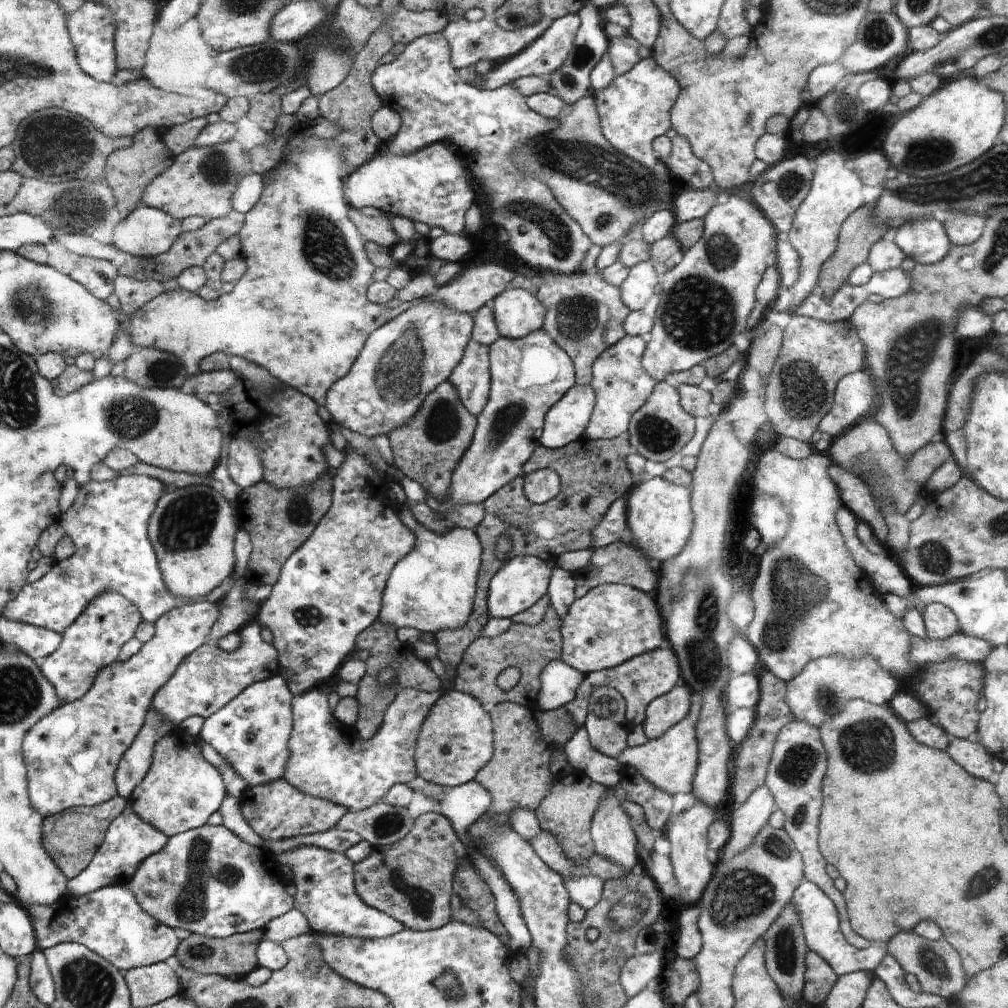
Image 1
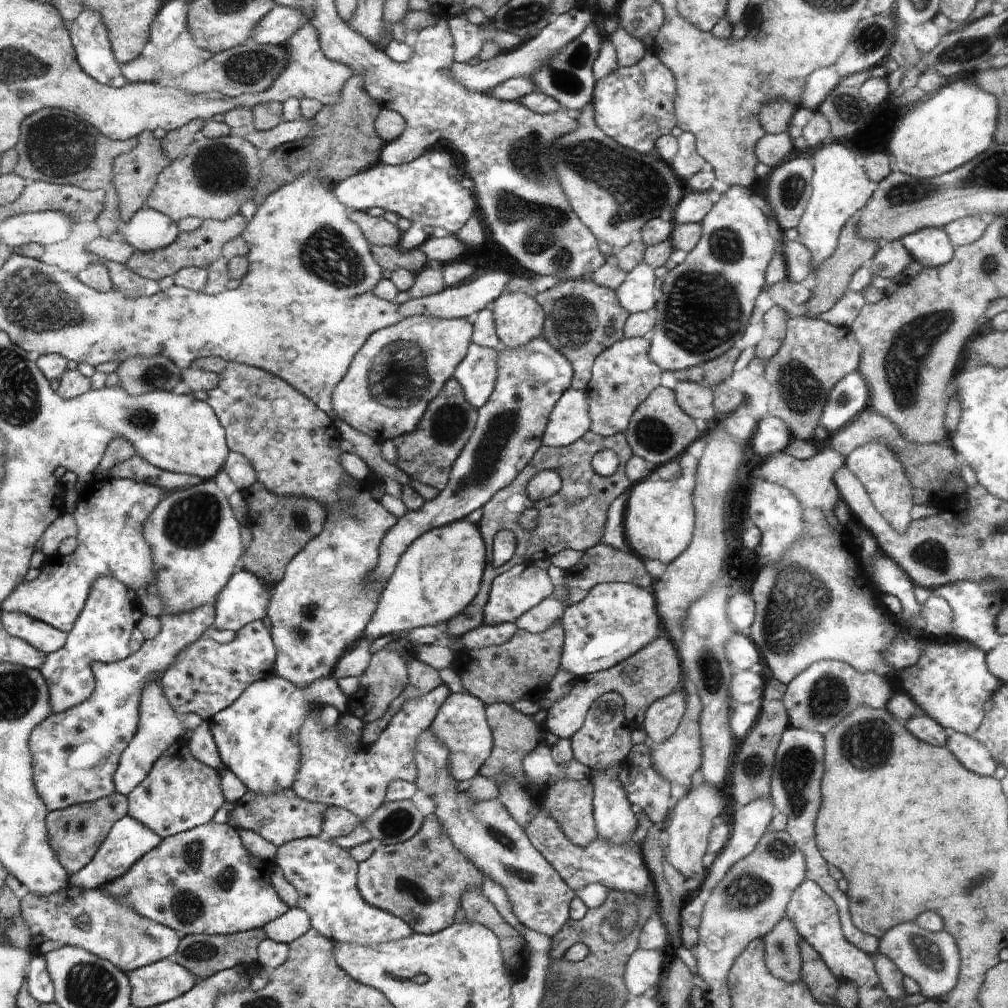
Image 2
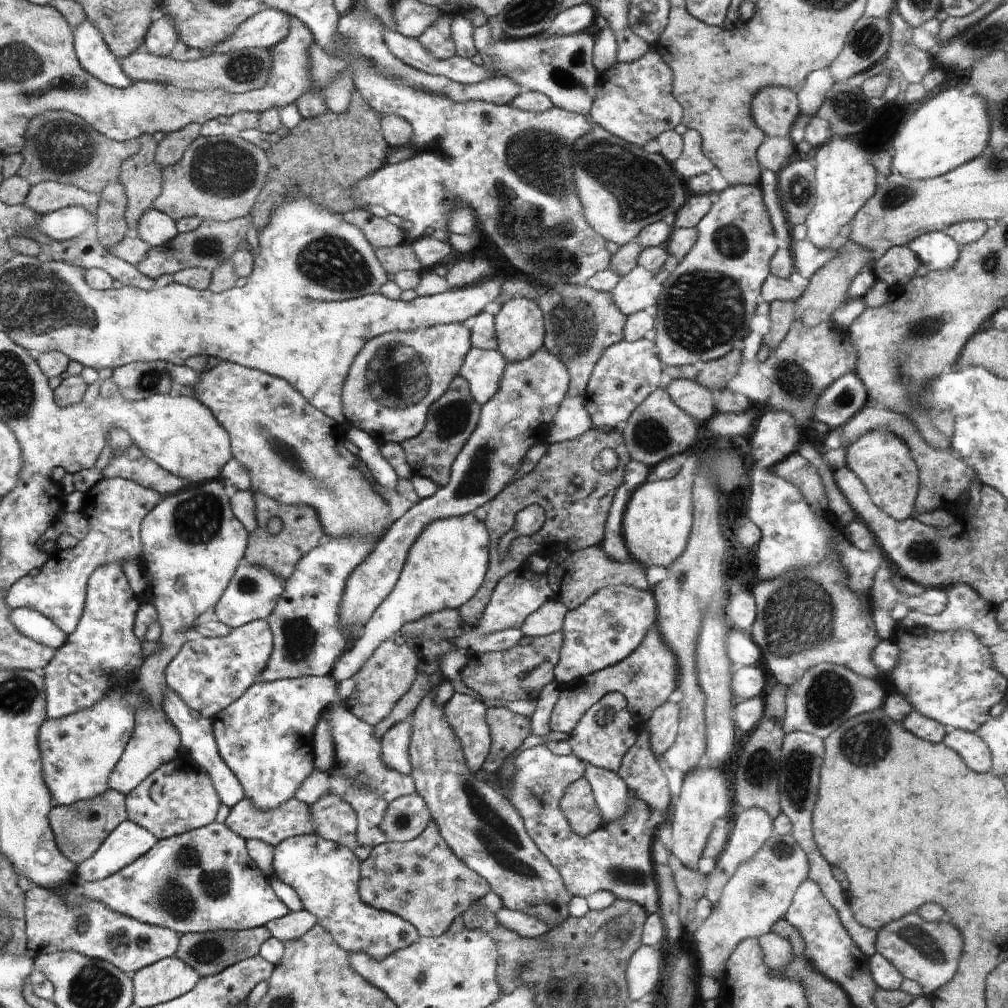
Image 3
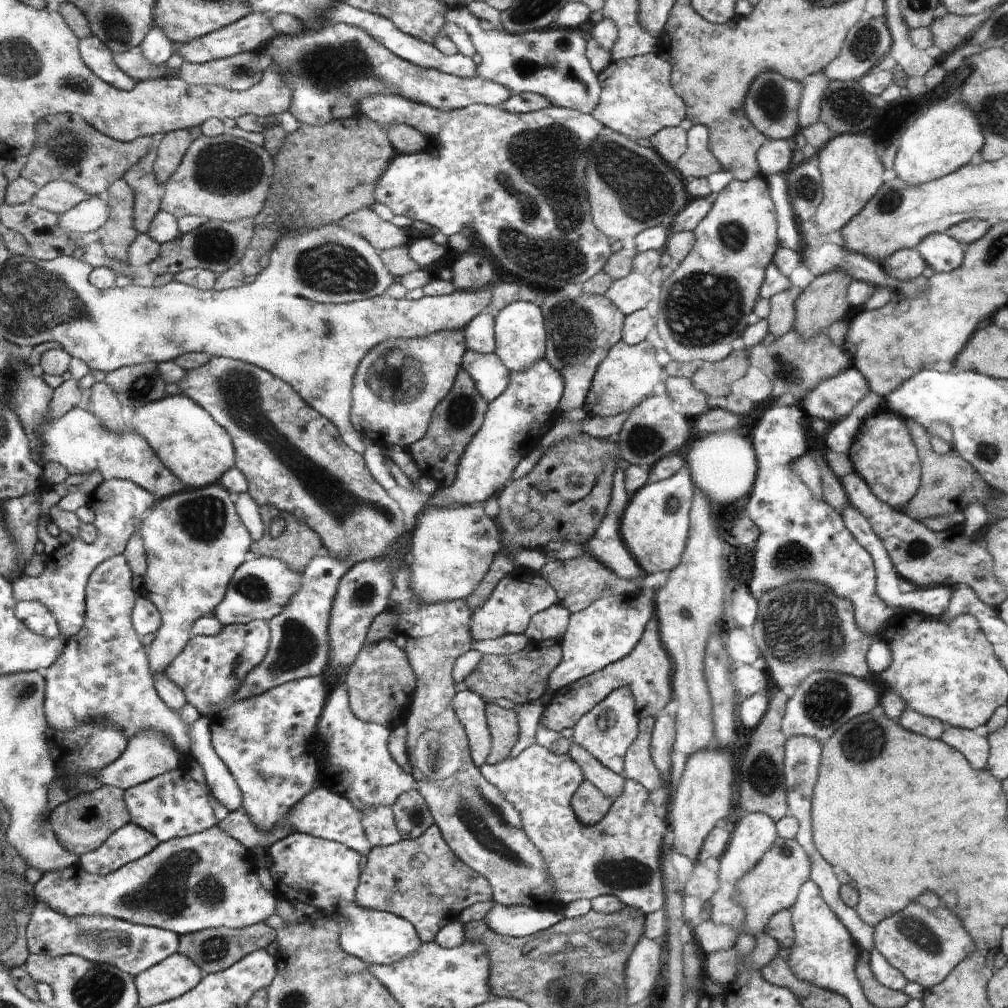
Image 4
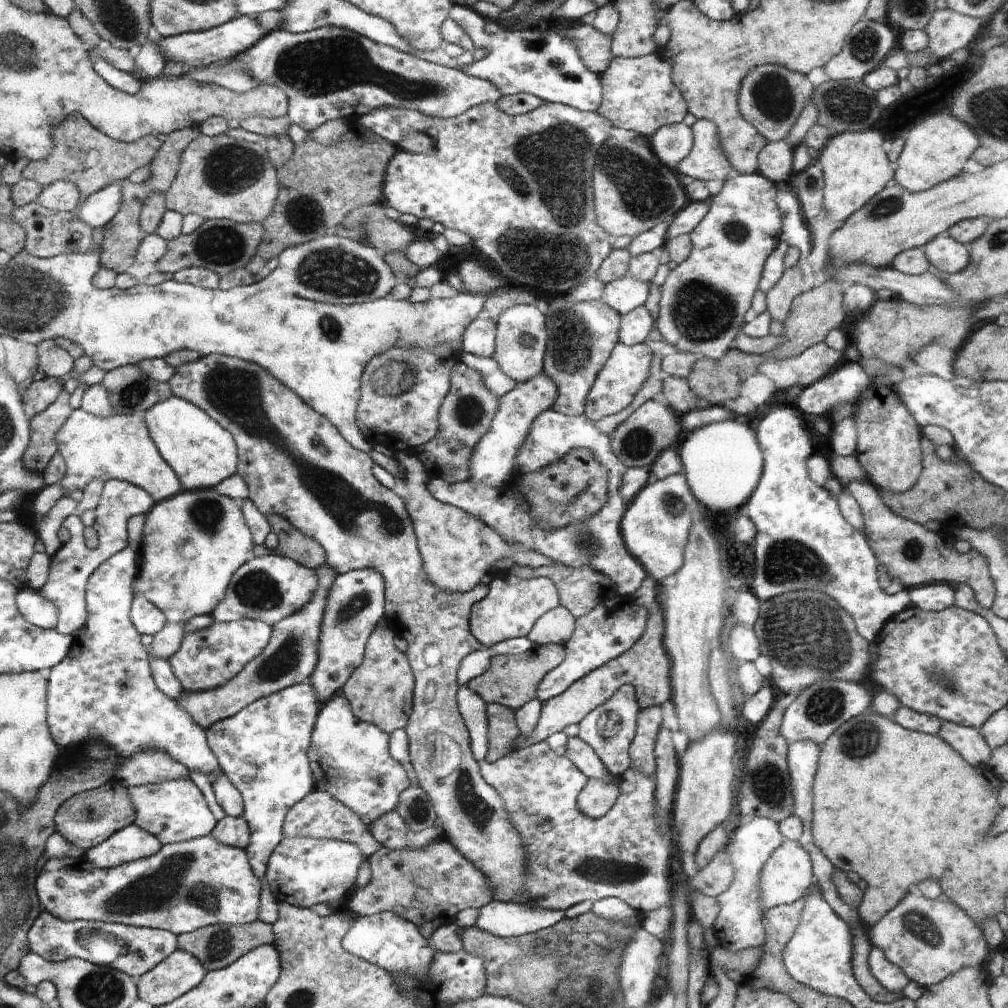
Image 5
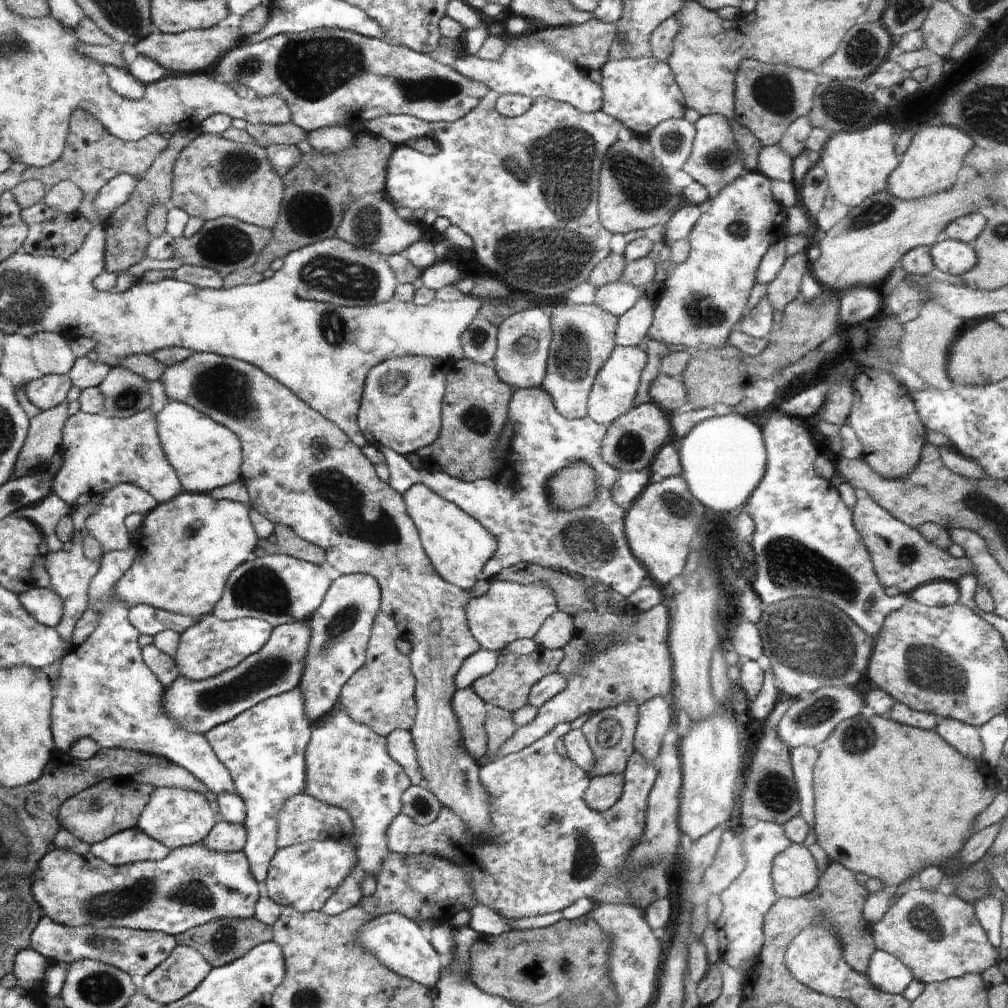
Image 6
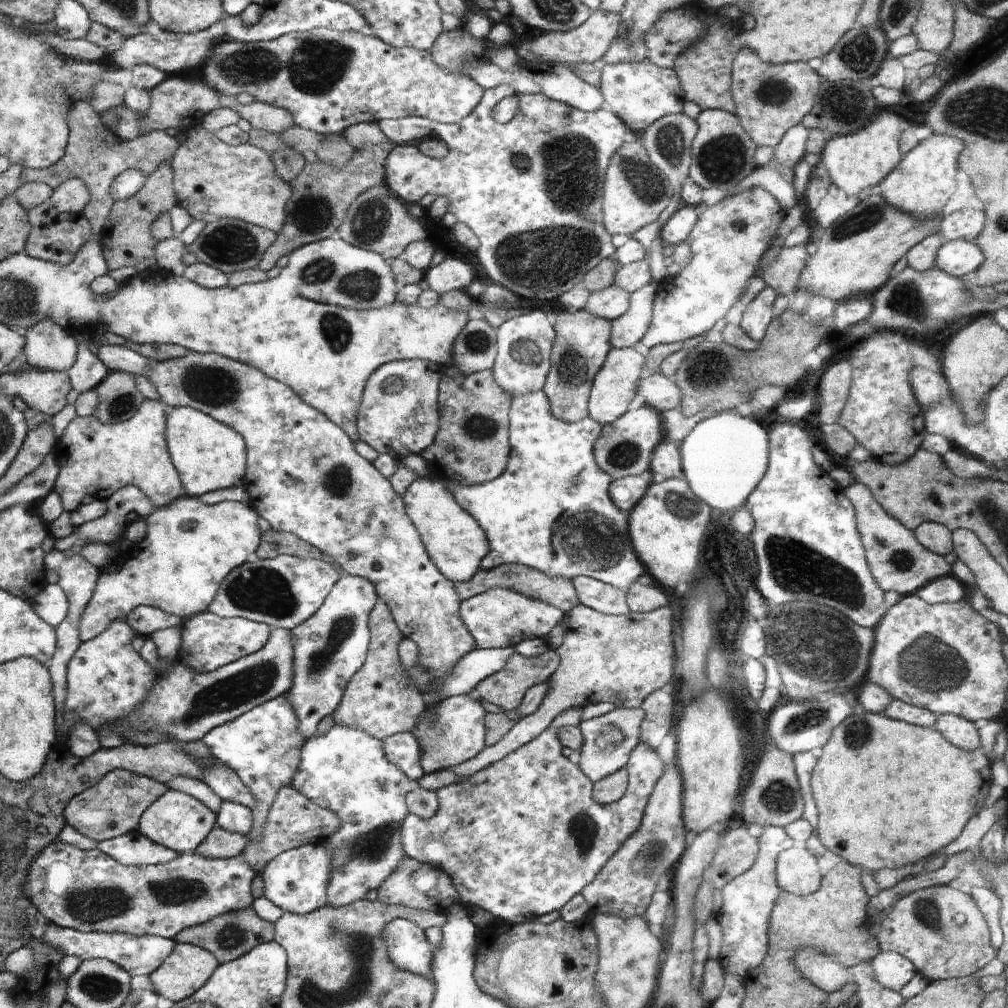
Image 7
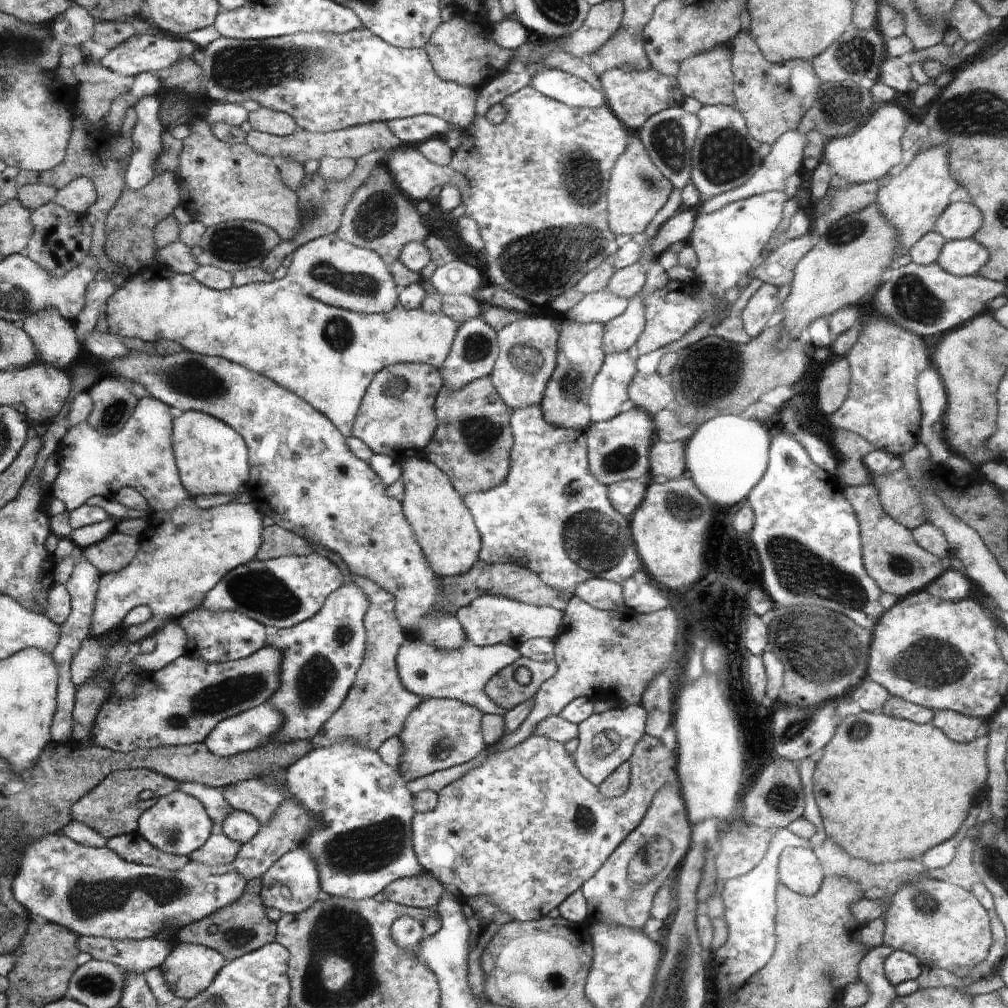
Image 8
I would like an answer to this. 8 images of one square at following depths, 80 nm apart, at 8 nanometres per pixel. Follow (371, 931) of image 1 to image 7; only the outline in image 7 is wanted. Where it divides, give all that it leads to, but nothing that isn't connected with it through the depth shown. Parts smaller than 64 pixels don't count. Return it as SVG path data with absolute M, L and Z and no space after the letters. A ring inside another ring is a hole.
M308 843L288 849L286 852L273 858L261 872L264 883L262 896L283 911L297 915L312 913L327 903L326 886L330 876L330 868L333 867L333 858L324 846ZM395 918L385 924L382 936L389 950L389 959L399 969L432 979L436 952L418 925L408 919Z

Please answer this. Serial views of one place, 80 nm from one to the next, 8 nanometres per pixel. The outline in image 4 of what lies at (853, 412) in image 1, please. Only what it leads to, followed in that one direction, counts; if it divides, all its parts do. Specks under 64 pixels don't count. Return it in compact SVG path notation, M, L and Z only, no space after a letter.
M846 368L810 391L804 399L804 410L810 416L822 418L833 425L844 418L868 392L870 386L858 368Z

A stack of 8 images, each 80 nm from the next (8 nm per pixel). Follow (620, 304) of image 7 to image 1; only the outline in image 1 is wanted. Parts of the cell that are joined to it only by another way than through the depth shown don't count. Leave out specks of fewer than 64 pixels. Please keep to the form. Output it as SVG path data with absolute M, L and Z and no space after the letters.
M649 260L636 264L619 286L622 302L630 311L642 311L654 296L654 288L659 281L660 277Z

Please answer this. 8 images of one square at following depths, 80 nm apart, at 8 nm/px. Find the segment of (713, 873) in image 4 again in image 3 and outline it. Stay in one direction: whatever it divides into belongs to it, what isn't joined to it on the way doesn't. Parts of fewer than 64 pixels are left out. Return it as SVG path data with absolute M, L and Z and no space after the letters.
M702 856L697 871L684 867L679 871L673 872L674 883L682 898L692 898L698 900L704 896L706 884L708 884L708 874L714 870L714 860Z

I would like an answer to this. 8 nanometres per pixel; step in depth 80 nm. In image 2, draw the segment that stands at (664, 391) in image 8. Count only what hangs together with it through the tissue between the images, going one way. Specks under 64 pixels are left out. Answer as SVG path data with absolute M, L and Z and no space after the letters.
M680 381L673 391L678 406L693 419L712 422L714 417L718 417L713 407L713 389L706 384Z

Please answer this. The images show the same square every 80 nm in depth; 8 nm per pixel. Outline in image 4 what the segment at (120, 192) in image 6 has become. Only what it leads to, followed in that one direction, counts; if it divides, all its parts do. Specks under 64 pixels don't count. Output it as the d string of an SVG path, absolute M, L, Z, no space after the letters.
M106 192L92 195L76 205L68 212L62 213L59 218L59 227L71 232L90 232L98 230L108 219L111 206L106 198Z

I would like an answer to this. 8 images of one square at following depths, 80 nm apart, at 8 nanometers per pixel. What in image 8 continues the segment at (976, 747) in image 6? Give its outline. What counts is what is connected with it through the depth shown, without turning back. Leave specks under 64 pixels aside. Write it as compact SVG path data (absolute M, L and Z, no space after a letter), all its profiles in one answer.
M938 710L935 711L932 718L932 724L940 730L944 730L952 740L956 742L974 742L978 738L980 732L981 718L974 718L972 716L964 716L952 710Z

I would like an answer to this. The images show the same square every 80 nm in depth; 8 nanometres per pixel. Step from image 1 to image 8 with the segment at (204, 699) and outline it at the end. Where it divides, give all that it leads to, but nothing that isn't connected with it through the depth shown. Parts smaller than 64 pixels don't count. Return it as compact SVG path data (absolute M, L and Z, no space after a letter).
M198 607L190 614L180 617L180 626L188 636L184 656L190 655L198 660L206 660L210 664L222 664L250 657L267 646L269 641L266 628L261 623L240 612L230 610L214 612Z

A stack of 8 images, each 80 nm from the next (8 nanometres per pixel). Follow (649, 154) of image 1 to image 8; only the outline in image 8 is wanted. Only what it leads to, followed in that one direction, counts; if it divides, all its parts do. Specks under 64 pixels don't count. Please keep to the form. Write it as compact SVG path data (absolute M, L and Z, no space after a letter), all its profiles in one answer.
M652 66L646 70L612 68L612 70L606 70L599 80L609 110L630 130L642 128L648 118L652 118L654 114L658 114L666 108L682 107L685 99L683 91L678 85L677 77L662 74Z

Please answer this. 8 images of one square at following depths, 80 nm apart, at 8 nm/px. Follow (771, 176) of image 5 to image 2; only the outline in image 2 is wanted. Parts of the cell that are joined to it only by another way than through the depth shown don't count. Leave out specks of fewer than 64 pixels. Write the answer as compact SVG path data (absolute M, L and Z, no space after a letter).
M788 132L775 135L766 133L756 143L755 153L760 163L773 169L787 160L792 148L792 138Z

